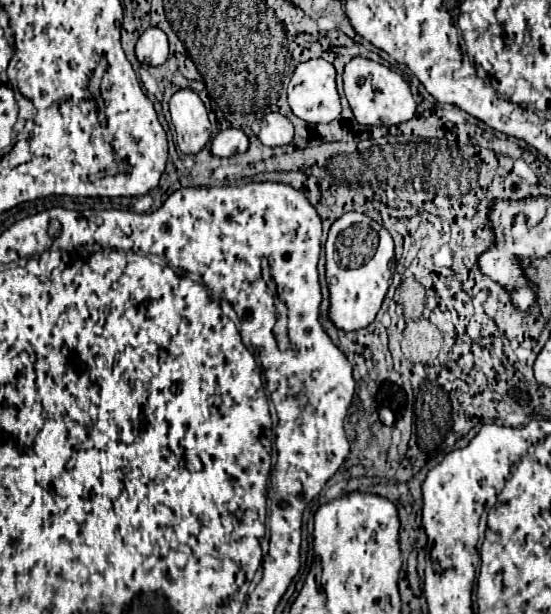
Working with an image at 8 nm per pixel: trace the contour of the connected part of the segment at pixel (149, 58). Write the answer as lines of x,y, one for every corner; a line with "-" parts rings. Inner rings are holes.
149,27
137,41
135,47
137,59
145,65
163,65
169,57
169,43
165,31
157,27

